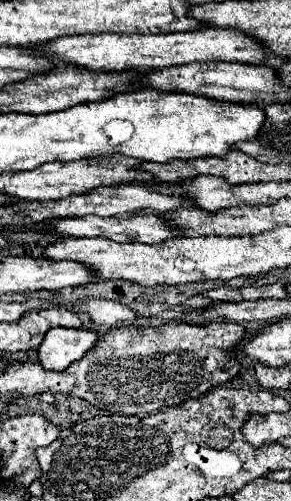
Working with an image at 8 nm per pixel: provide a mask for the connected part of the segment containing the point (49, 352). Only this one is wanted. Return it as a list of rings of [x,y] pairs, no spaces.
[[[50,329],[38,347],[38,363],[50,371],[64,371],[70,363],[84,357],[98,337],[98,333],[88,329]]]

